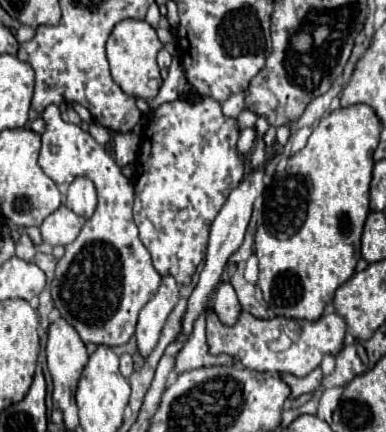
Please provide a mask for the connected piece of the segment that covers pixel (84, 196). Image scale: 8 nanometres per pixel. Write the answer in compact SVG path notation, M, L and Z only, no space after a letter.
M80 176L76 178L70 188L68 188L68 194L66 194L66 206L78 214L78 216L84 216L84 218L90 218L96 210L96 190L94 190L94 184Z

